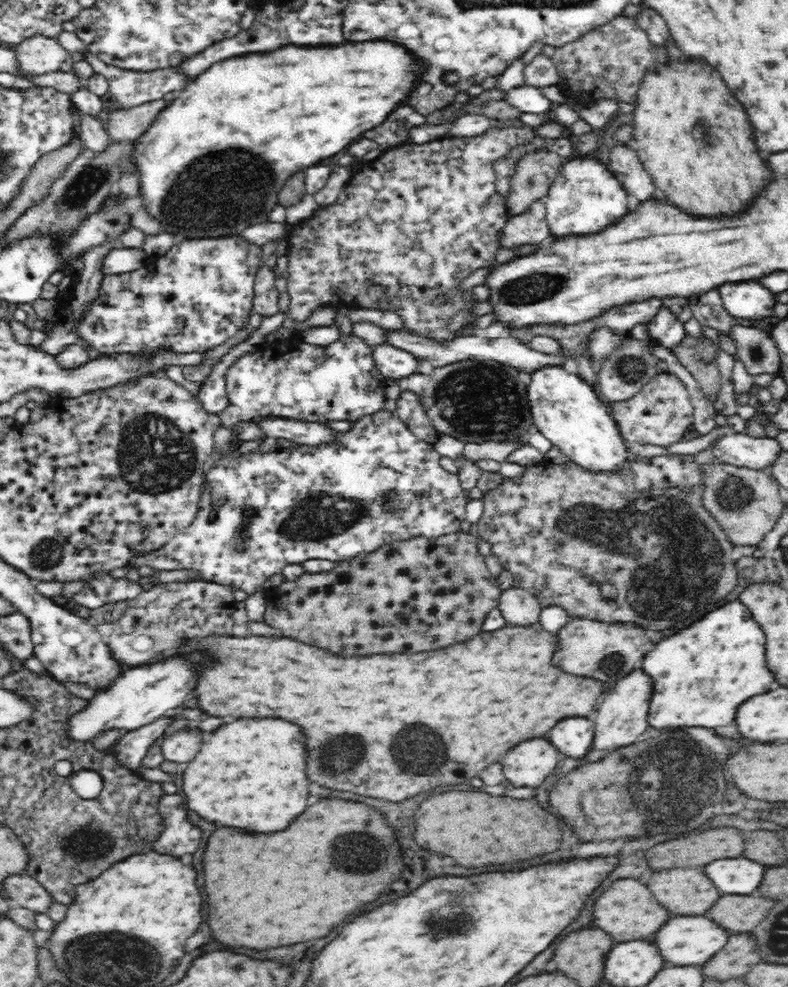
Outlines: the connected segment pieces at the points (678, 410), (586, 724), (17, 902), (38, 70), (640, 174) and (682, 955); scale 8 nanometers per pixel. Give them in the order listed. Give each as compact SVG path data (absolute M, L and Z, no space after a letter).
M669 372L654 376L628 400L610 402L609 406L614 411L622 437L630 442L669 446L684 440L686 428L694 423L693 406L686 385Z
M584 716L562 718L546 732L546 738L568 758L584 759L588 762L589 746L594 736L594 722Z
M24 873L5 876L1 880L1 890L11 905L36 913L47 914L52 905L53 899L48 891L35 878Z
M32 36L16 45L16 75L31 80L53 72L74 72L74 60L56 38Z
M615 145L609 152L609 169L621 182L627 194L640 200L656 200L656 186L650 174L644 170L636 152Z
M674 916L666 920L654 934L654 946L658 948L664 962L672 966L692 966L708 960L726 942L726 932L722 926L714 924L704 916Z

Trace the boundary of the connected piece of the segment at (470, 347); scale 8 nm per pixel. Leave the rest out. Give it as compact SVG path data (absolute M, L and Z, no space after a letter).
M384 330L384 342L389 346L400 348L413 354L416 357L428 360L434 368L444 366L461 360L477 360L477 361L494 361L501 362L505 365L512 366L520 372L526 372L528 376L532 376L536 370L540 368L548 368L548 366L557 366L563 368L566 362L572 358L568 350L561 348L559 353L543 353L530 347L526 342L522 342L516 336L506 336L506 338L478 338L478 336L466 336L466 338L458 338L444 345L437 345L431 339L412 335L404 330Z

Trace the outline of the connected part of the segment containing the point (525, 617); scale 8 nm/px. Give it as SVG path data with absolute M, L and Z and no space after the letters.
M516 587L503 590L497 607L508 625L524 627L538 623L543 609L536 596Z

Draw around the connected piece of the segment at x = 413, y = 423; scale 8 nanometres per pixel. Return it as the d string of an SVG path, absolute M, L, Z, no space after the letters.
M402 389L399 392L398 398L395 398L397 403L395 411L411 427L412 433L420 440L434 445L439 439L440 432L432 425L432 421L430 421L430 417L426 414L426 409L424 409L420 400L422 400L420 393Z

